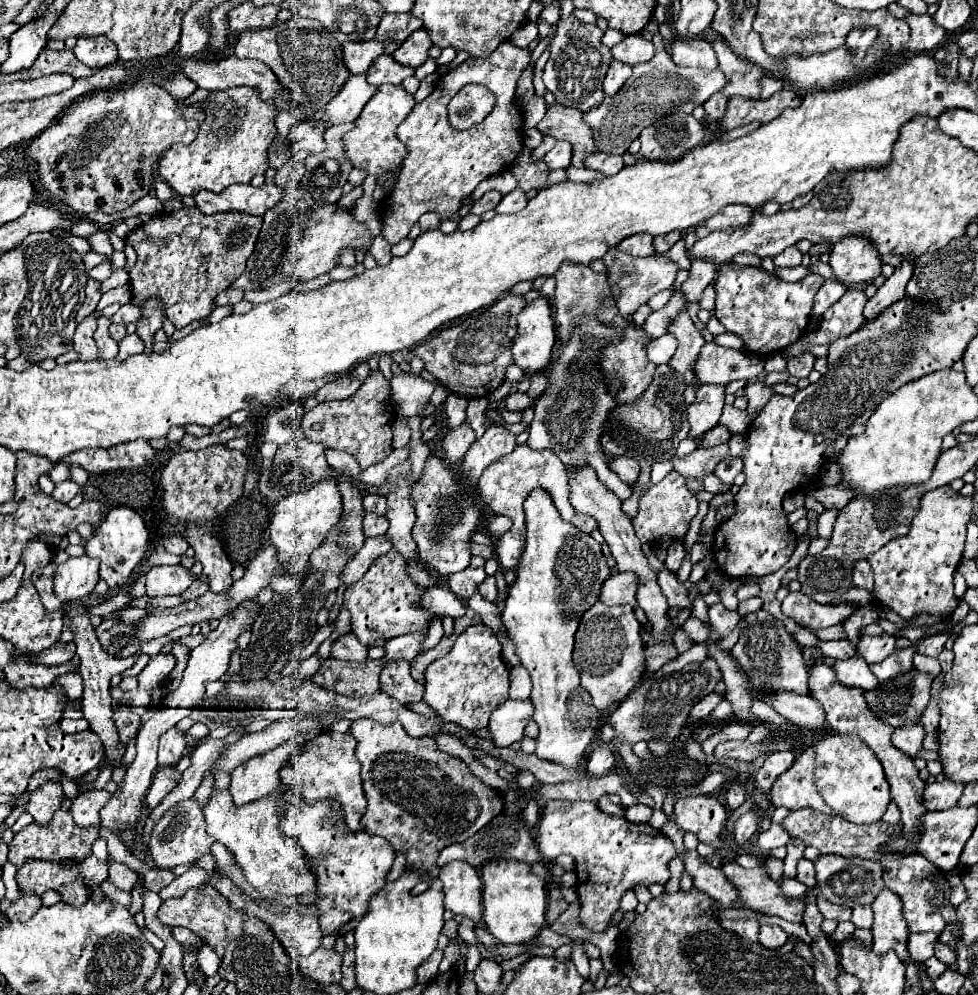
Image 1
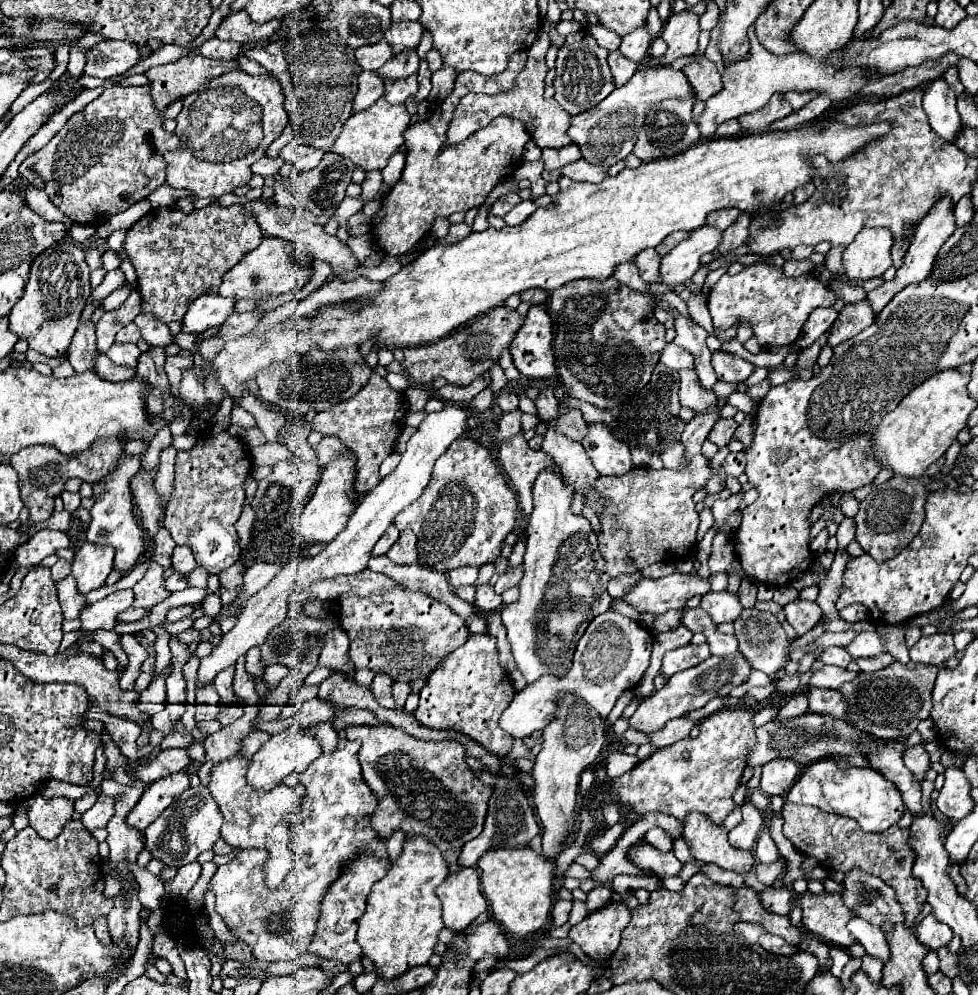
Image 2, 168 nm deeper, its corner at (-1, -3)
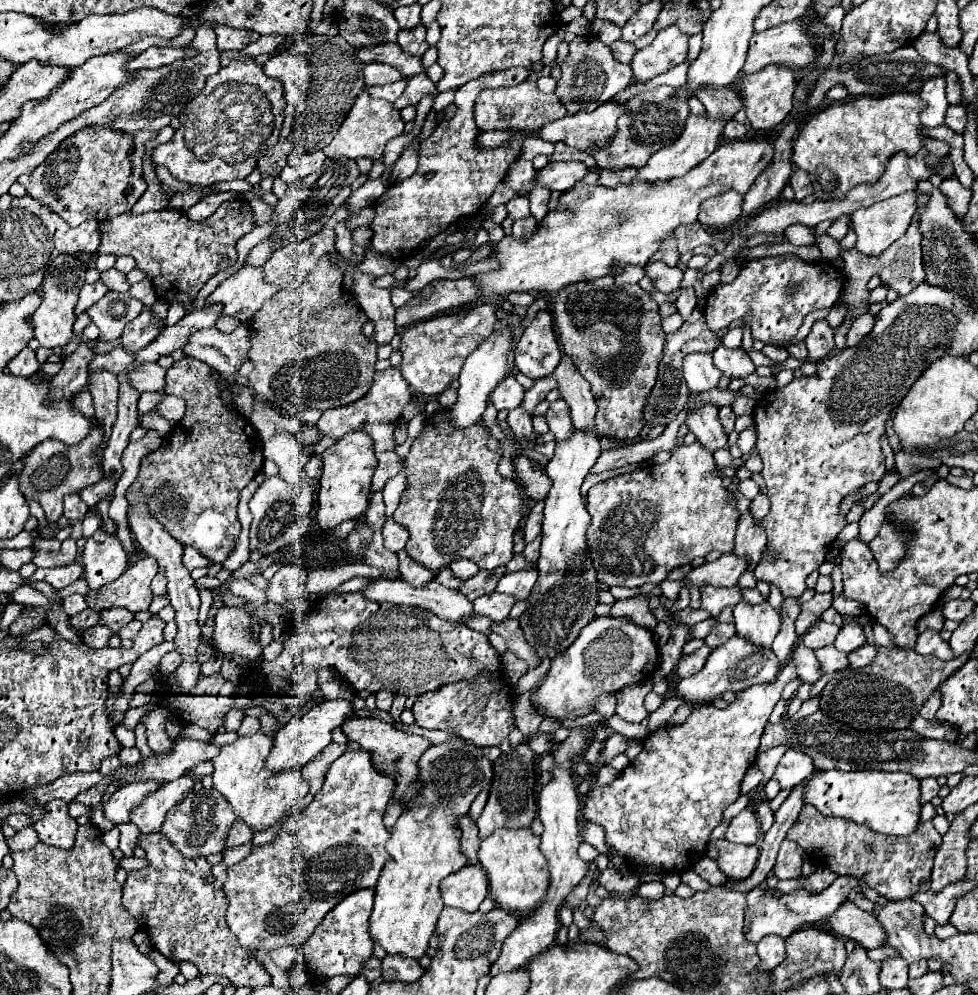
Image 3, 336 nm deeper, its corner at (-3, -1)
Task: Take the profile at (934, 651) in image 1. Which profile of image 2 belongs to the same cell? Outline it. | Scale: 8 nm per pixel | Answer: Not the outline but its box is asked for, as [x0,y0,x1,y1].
[910,633,954,665]

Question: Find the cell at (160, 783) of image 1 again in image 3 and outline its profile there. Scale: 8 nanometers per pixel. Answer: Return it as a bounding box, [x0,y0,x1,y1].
[132,773,194,833]

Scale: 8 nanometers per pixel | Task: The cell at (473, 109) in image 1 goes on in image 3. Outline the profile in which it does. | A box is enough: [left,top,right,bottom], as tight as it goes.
[474,83,566,131]

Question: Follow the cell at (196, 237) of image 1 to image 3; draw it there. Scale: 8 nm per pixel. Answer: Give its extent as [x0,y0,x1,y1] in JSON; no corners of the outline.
[98,199,254,311]

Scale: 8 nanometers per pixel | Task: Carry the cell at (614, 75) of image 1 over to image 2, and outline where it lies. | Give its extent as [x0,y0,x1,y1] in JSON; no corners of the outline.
[608,51,638,87]

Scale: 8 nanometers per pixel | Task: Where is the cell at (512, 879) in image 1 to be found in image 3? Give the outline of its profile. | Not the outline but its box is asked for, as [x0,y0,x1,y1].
[478,829,548,917]

